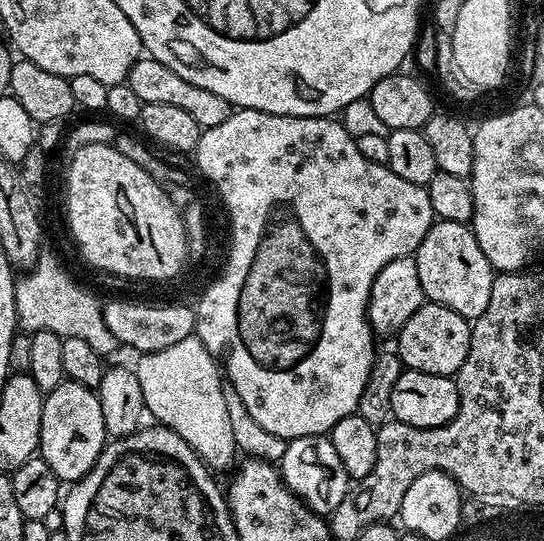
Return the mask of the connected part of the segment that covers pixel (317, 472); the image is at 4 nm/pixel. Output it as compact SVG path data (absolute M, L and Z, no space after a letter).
M311 435L287 440L285 455L278 462L284 484L305 503L315 515L331 516L344 499L349 498L350 478L338 458L328 435Z

